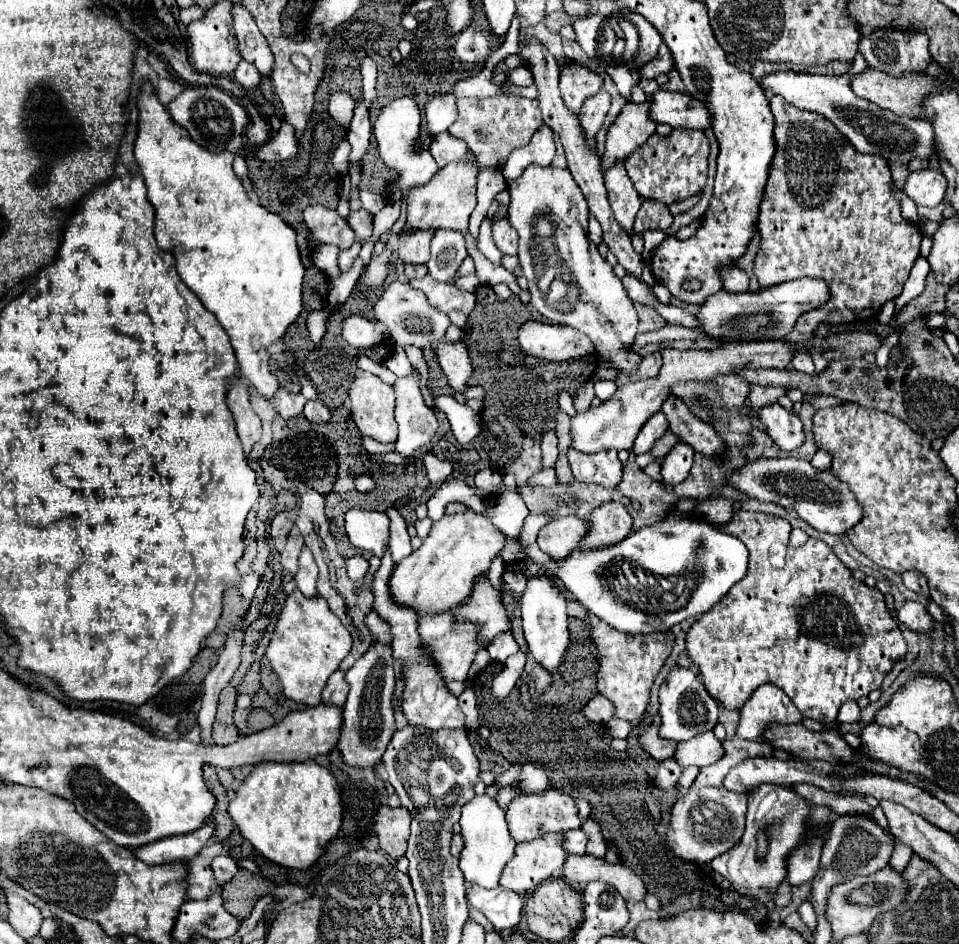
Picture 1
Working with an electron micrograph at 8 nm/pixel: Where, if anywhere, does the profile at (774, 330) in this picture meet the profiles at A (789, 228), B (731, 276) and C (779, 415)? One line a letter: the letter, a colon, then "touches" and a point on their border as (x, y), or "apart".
A: touches (804, 277)
B: touches (734, 292)
C: apart

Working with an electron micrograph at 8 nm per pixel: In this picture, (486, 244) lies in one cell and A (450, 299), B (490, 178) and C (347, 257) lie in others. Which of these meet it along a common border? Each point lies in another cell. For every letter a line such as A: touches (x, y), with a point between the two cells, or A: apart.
A: apart
B: touches (479, 228)
C: apart

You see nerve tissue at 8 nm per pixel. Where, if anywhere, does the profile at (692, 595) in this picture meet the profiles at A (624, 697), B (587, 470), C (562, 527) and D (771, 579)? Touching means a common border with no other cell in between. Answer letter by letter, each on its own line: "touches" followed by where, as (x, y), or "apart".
A: touches (623, 631)
B: apart
C: touches (562, 559)
D: touches (740, 579)

